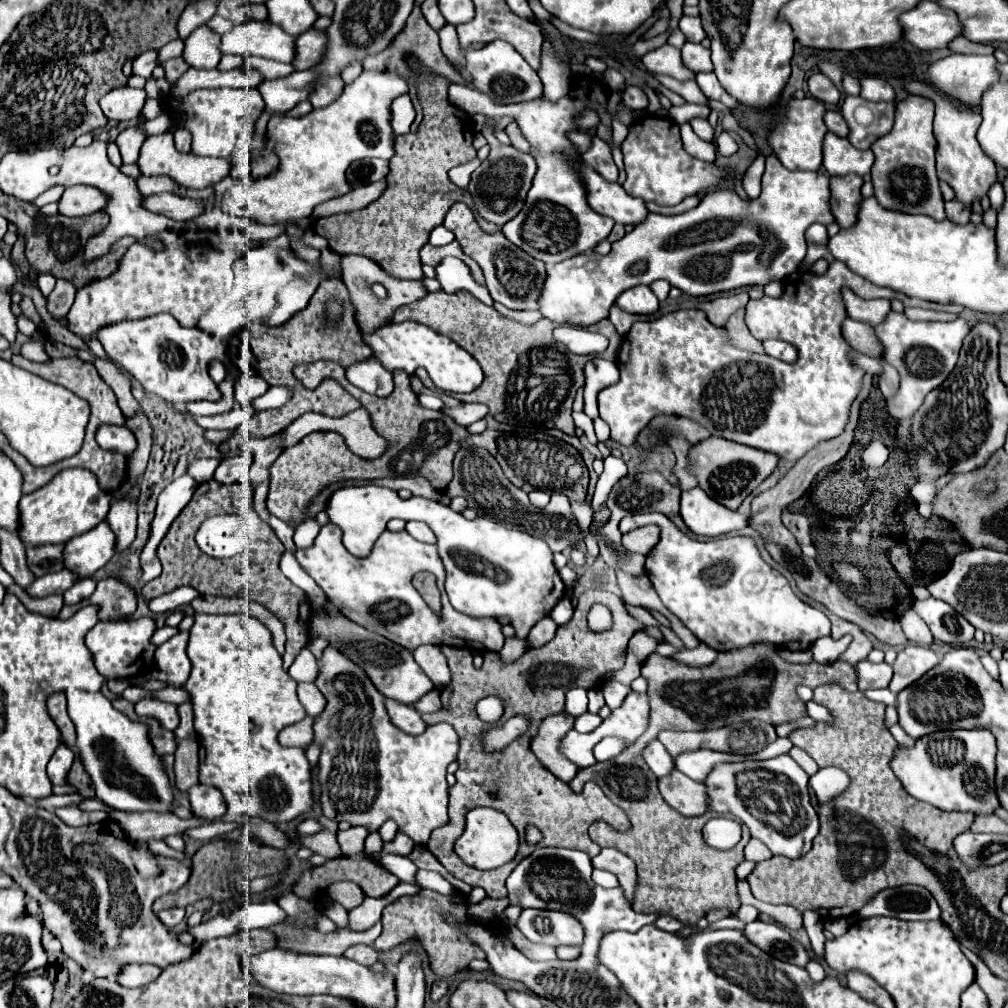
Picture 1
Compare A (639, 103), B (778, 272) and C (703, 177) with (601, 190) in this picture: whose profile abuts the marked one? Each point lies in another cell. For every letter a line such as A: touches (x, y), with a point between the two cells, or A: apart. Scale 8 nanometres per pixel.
A: apart
B: touches (642, 220)
C: touches (632, 194)

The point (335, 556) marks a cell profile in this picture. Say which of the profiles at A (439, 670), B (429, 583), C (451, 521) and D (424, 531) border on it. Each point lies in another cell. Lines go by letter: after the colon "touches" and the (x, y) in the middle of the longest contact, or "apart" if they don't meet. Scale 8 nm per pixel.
A: touches (425, 644)
B: touches (423, 598)
C: touches (447, 593)
D: touches (417, 539)

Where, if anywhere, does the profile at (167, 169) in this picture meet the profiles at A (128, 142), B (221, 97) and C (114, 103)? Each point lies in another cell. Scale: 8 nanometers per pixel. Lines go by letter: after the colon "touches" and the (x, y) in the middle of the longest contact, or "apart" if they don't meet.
A: touches (139, 149)
B: touches (201, 156)
C: apart

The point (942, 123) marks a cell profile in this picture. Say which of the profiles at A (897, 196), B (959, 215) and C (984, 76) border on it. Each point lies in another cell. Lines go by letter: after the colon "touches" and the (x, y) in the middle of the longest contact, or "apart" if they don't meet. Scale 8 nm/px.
A: touches (932, 130)
B: touches (962, 203)
C: touches (950, 99)

